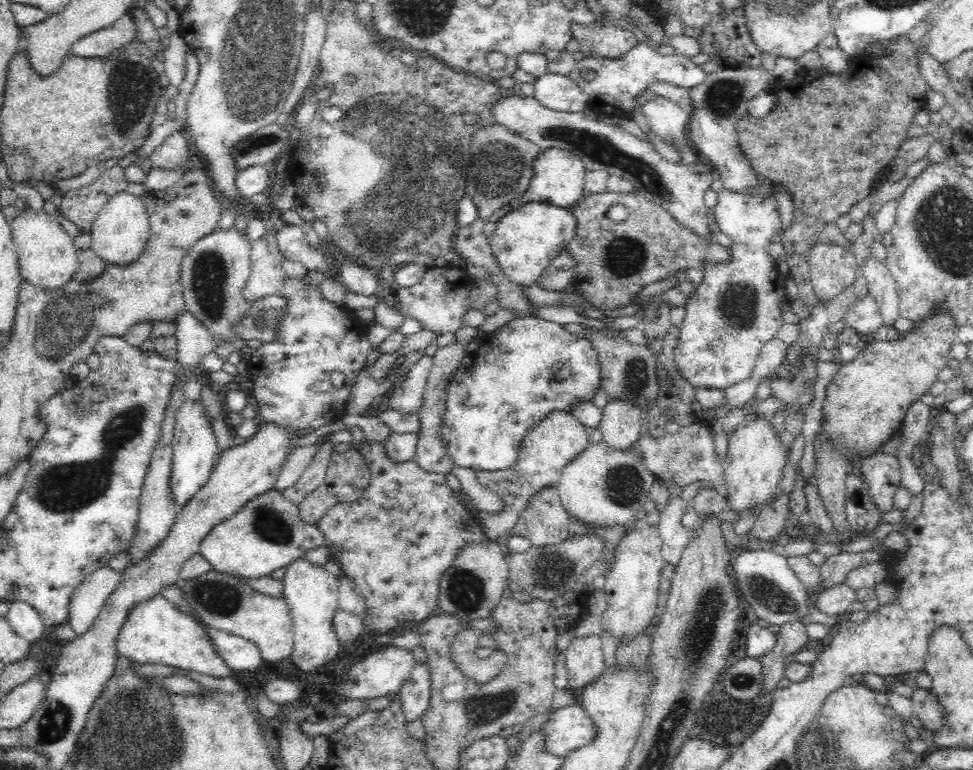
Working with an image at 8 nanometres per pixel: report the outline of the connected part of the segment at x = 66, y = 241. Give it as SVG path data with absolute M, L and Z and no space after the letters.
M24 209L10 222L14 244L16 245L21 277L40 290L56 290L68 280L72 280L78 268L77 249L72 237L54 217L45 210L35 212Z

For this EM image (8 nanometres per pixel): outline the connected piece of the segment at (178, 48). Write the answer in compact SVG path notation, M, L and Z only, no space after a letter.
M179 31L170 33L169 38L169 46L160 55L164 65L164 73L170 81L169 86L178 89L187 72L184 55L189 51L189 48Z

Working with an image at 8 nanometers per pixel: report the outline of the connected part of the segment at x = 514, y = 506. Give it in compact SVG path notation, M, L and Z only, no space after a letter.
M552 410L546 418L536 422L536 425L532 426L528 434L522 438L514 466L504 470L477 471L476 476L480 484L494 491L504 501L504 510L500 510L498 514L494 512L494 514L475 515L486 539L495 541L499 536L510 532L522 510L528 506L530 498L544 486L556 487L562 468L574 456L578 456L588 446L588 442L586 427L570 411Z

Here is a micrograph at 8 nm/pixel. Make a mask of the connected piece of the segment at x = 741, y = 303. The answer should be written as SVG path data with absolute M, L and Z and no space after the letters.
M725 188L718 192L713 210L718 228L732 240L728 247L730 258L722 262L704 262L701 282L689 287L690 291L686 289L685 316L679 326L680 334L673 348L673 356L680 374L693 387L723 389L752 376L762 347L776 337L785 323L783 312L790 310L790 299L786 294L785 277L776 265L776 258L766 250L776 232L783 230L774 195L736 192Z

